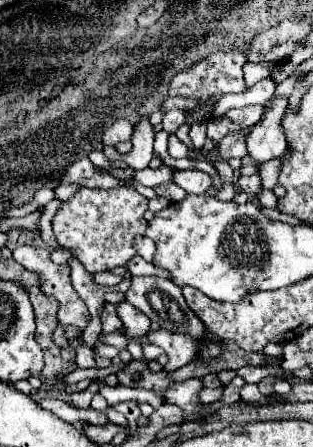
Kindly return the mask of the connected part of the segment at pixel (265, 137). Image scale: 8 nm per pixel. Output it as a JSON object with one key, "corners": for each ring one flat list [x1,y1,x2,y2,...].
{"corners":[[274,96,266,106,266,114,248,134,248,154,264,164,272,158,278,158,286,152,286,136,282,130,282,118,288,108,286,96]]}

